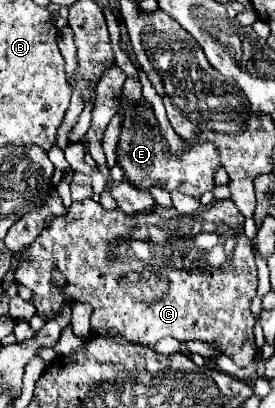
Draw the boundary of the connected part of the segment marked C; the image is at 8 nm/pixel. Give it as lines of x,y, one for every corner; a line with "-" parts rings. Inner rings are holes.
80,200
80,202
72,202
72,206
68,208
68,212
64,216
58,216
50,228
46,228
42,232
42,236
38,236
38,240
26,248
26,252
22,252
22,262
20,262
20,268
16,270
16,280
30,288
34,292
34,306
38,308
38,314
44,318
44,320
50,320
52,314
60,312
64,302
70,300
70,302
88,302
92,308
94,308
94,314
91,315
91,328
94,334
122,334
128,342
132,344
140,344
140,346
148,346
148,348
154,348
154,344
166,336
170,338
176,338
180,342
186,342
186,340
204,340
204,342
210,342
212,346
216,346
222,354
226,354
228,358
232,358
236,362
236,366
244,368
248,364
252,364
258,348
256,348
256,342
254,342
254,334
252,334
252,326
254,326
254,316
250,312
250,302
252,298
256,296
256,288
258,288
258,274
256,274
256,264
254,264
254,252
252,252
252,242
246,238
244,234
244,216
238,212
236,204
232,200
216,200
216,220
214,222
208,222
206,220
206,212
210,210
212,206
206,206
206,208
200,208
196,214
178,214
174,208
162,208
162,206
156,206
156,212
150,214
150,216
144,216
144,214
136,214
136,216
128,216
120,210
104,210
98,202
94,200
-
204,226
210,226
210,228
226,228
226,248
224,244
220,244
220,252
212,254
212,252
200,252
196,250
194,246
194,240
198,234
204,232
-
54,268
60,268
60,272
66,276
68,284
64,288
56,288
50,280
50,274

